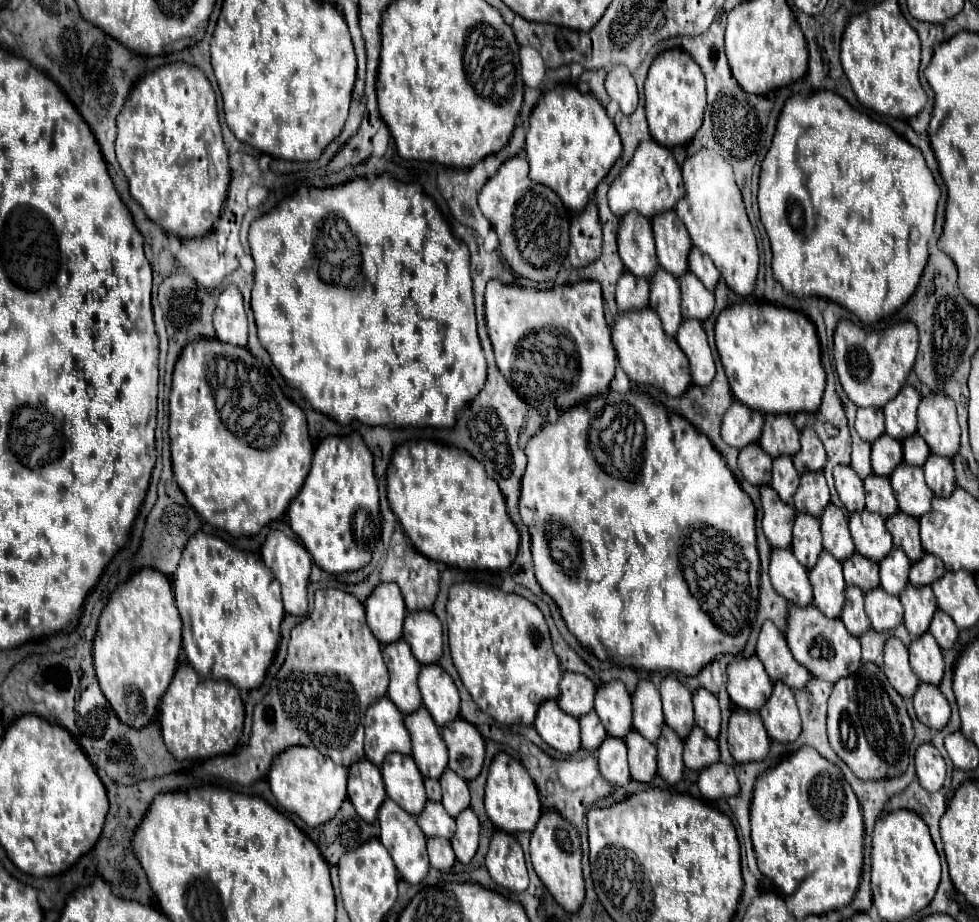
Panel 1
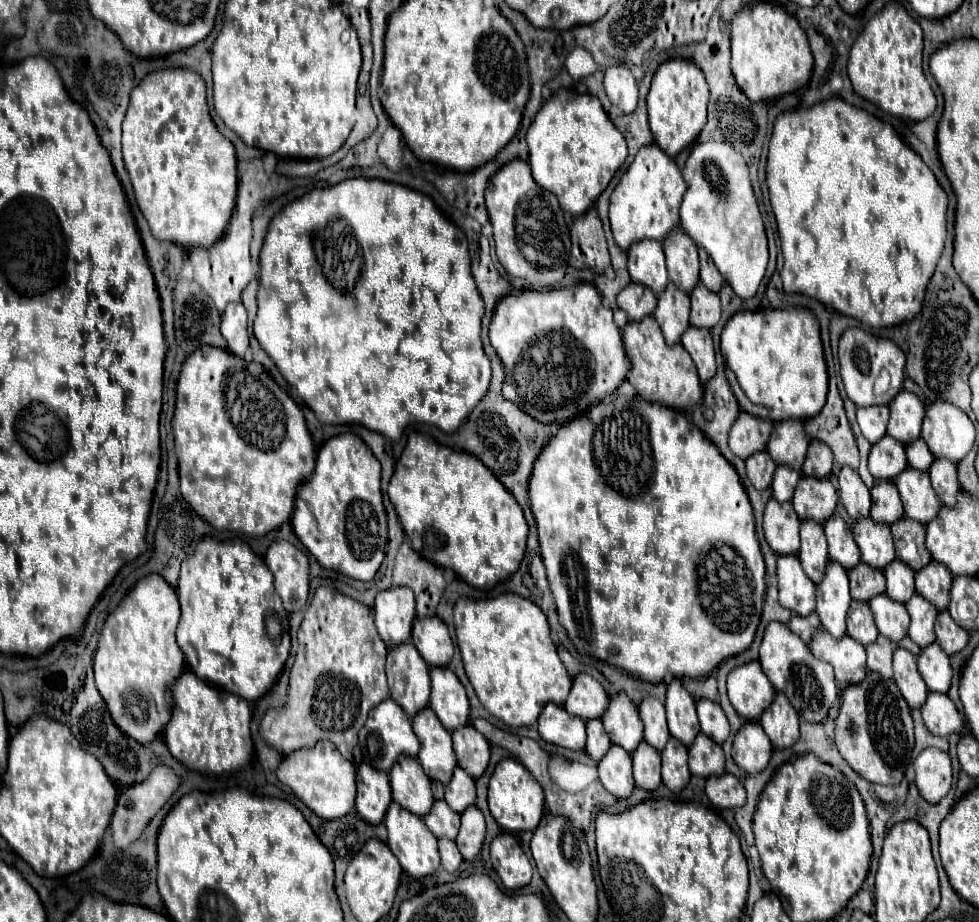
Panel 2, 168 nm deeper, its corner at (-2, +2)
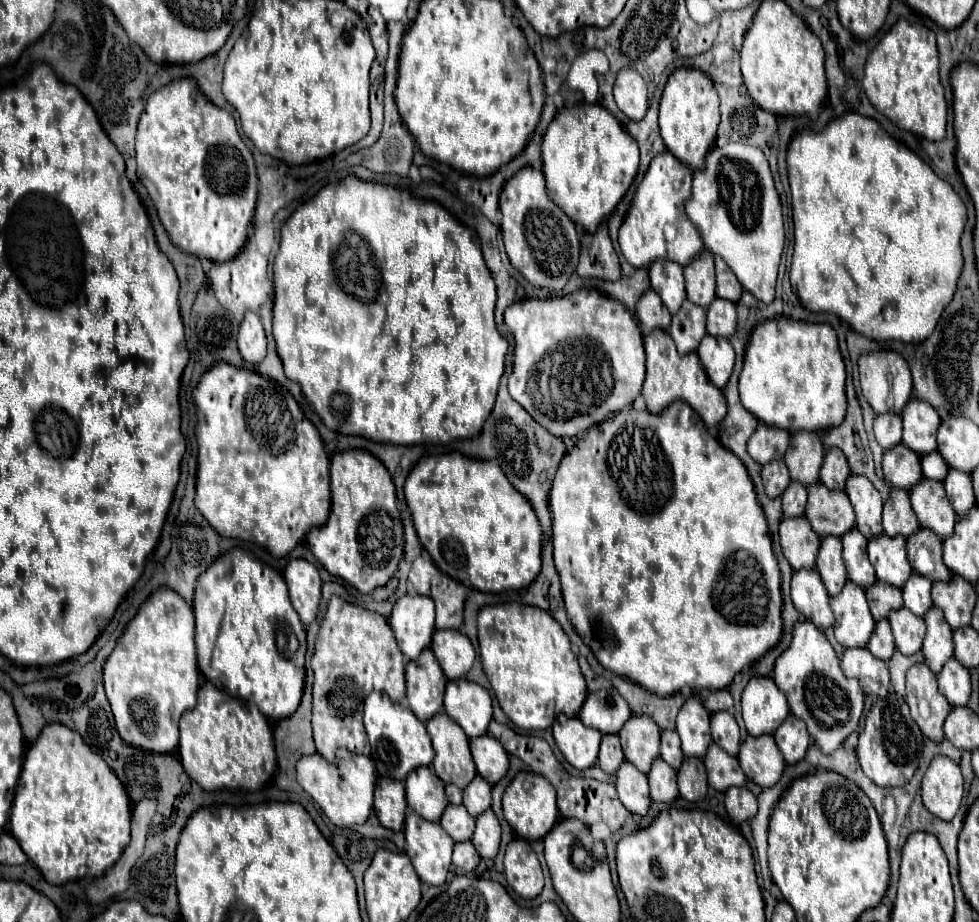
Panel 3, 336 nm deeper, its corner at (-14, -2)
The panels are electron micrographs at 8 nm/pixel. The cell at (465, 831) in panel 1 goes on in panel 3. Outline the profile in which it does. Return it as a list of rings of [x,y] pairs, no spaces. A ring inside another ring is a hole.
[[[486,809],[476,819],[476,831],[472,835],[472,845],[482,855],[482,859],[494,859],[500,847],[500,823],[492,809]]]

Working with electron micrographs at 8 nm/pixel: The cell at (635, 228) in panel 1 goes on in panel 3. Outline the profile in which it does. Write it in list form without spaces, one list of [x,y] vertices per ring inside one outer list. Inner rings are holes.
[[[656,261],[648,269],[648,275],[652,281],[652,289],[662,297],[664,305],[674,315],[686,299],[682,267],[672,261]]]

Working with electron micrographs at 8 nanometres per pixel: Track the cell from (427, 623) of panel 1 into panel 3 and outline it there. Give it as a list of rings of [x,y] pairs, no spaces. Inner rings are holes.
[[[456,629],[434,631],[430,649],[434,651],[434,655],[448,679],[464,677],[476,657],[470,639]]]

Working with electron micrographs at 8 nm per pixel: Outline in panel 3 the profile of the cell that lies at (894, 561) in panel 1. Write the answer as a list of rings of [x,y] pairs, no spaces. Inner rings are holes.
[[[912,573],[912,577],[902,587],[904,607],[910,609],[914,615],[924,617],[924,613],[932,607],[930,589],[932,589],[932,581],[928,577],[918,575],[918,573]]]

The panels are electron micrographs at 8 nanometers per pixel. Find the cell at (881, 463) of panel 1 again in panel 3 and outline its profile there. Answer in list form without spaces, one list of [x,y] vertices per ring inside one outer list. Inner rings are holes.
[[[902,443],[884,453],[882,471],[884,471],[886,481],[896,489],[910,491],[912,485],[922,481],[920,455]]]

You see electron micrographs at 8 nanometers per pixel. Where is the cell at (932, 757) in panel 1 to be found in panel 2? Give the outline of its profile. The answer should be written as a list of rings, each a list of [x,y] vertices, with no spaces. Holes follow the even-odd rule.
[[[936,747],[924,749],[914,761],[914,771],[916,787],[926,801],[938,803],[948,793],[952,785],[952,765],[948,753]]]

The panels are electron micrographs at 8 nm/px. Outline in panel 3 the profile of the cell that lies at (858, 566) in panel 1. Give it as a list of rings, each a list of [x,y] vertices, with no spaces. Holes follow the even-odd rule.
[[[876,581],[874,585],[870,585],[866,589],[866,597],[868,597],[868,605],[876,621],[888,619],[888,613],[892,609],[902,607],[902,591],[882,581]]]

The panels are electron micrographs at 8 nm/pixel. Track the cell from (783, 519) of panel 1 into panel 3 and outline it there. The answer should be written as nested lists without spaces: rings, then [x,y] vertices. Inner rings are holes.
[[[784,517],[780,523],[780,541],[782,553],[794,571],[814,569],[820,537],[812,533],[812,527],[804,517]]]

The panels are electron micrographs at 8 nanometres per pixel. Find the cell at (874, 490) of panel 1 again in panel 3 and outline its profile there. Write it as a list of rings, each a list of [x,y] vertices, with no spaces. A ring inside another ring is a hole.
[[[892,489],[888,501],[884,503],[882,511],[882,523],[884,523],[884,533],[888,537],[910,537],[920,529],[920,523],[912,511],[908,491],[904,489]]]

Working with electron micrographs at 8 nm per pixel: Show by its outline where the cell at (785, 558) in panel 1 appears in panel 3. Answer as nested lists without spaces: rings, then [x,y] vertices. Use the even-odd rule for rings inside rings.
[[[816,569],[796,571],[792,577],[792,601],[796,609],[812,621],[818,629],[834,625],[834,613],[830,609],[830,595],[816,573]]]

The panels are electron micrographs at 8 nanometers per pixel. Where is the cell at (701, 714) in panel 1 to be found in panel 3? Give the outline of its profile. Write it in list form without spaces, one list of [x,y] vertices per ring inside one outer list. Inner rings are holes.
[[[728,711],[714,713],[710,727],[712,727],[714,743],[718,743],[726,753],[736,757],[738,747],[740,747],[740,729],[738,729],[738,723],[732,717],[732,713],[728,713]]]

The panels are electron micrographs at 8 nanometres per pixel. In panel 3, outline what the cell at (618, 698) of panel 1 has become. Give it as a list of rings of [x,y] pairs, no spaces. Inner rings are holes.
[[[632,715],[618,735],[626,761],[642,773],[648,773],[652,761],[660,755],[660,729],[656,729],[656,723],[650,717]]]

